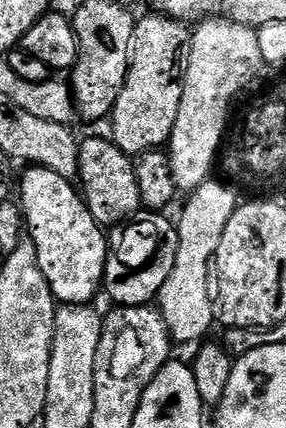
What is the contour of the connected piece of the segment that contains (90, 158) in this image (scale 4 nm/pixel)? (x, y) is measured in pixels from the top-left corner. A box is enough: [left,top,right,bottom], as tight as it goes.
[79,137,141,228]

